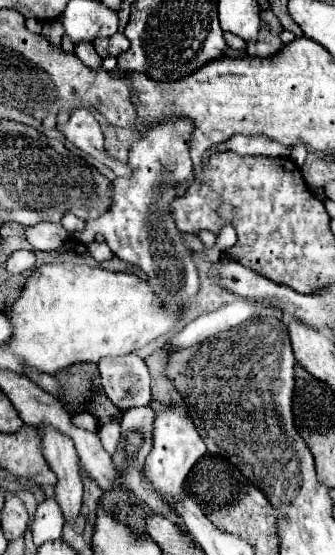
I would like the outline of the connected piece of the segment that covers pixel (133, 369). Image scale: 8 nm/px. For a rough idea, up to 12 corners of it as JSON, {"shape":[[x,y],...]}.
{"shape":[[138,355],[102,357],[102,387],[126,411],[150,403]]}

